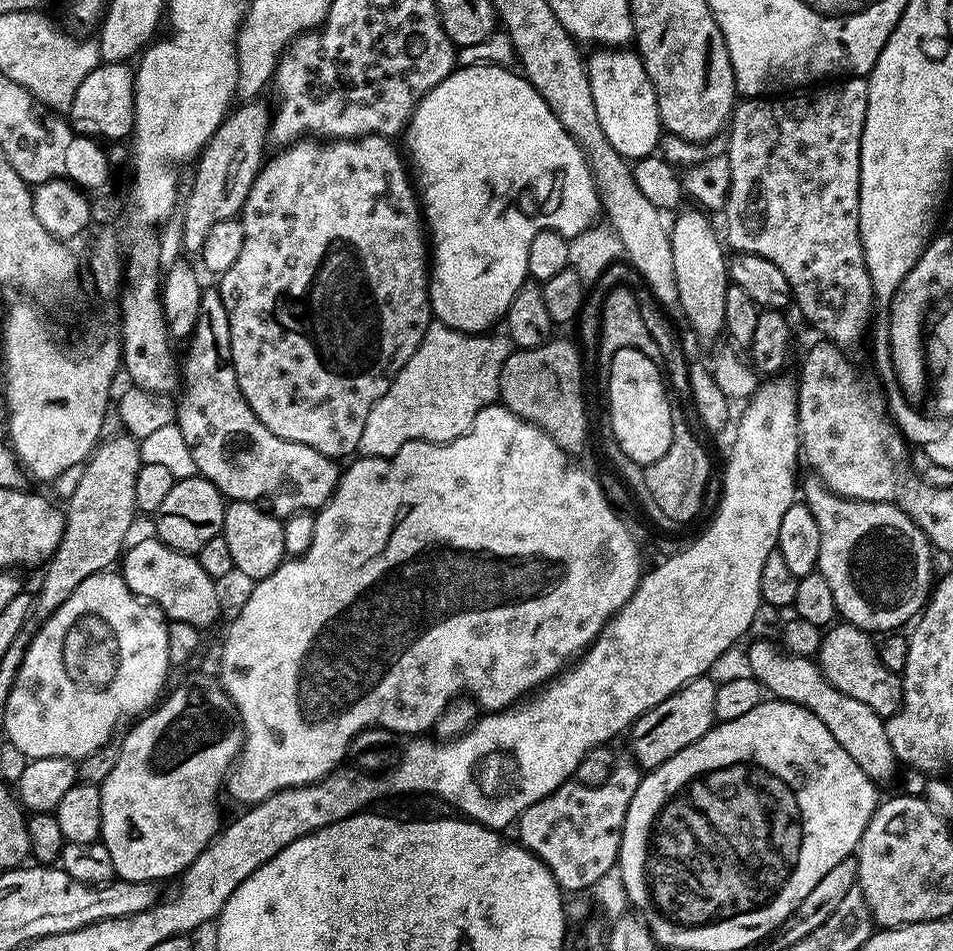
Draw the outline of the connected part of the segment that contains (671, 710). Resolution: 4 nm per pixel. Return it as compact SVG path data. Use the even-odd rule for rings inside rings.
M711 675L699 676L697 680L692 680L688 684L683 684L678 691L670 694L654 710L639 716L630 729L632 736L631 759L640 765L641 769L651 770L662 766L678 750L686 750L698 738L702 738L714 726L716 715L714 714L714 694L716 693L717 681L711 680Z

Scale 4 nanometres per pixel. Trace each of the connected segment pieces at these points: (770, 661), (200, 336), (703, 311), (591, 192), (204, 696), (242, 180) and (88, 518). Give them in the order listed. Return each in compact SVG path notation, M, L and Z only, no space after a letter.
M756 640L748 648L747 671L768 688L777 700L785 700L791 704L810 710L834 734L834 742L862 766L862 770L871 780L883 782L895 774L898 761L894 754L894 746L890 746L890 738L886 734L885 717L874 714L866 702L858 702L858 698L850 698L842 694L824 677L819 663L807 656L785 654L779 647L775 648L768 640Z
M205 291L198 326L192 331L188 353L184 356L184 385L175 401L174 423L180 428L182 437L193 455L196 471L205 476L229 501L241 500L251 504L261 504L277 518L289 518L296 513L319 510L334 494L340 481L341 465L333 457L318 454L302 442L290 442L278 438L271 430L266 430L258 422L258 414L250 410L242 390L238 386L238 374L234 374L234 362L230 354L230 326L226 306L219 291Z
M681 211L681 216L670 224L674 250L674 282L678 282L679 309L683 309L688 315L693 330L700 336L712 336L715 332L724 332L726 290L730 283L728 260L724 256L726 248L718 235L717 225L715 228L703 211L696 211L698 212Z
M494 64L470 65L457 67L449 76L442 78L434 90L426 93L412 111L408 120L406 137L408 148L412 151L414 168L414 184L418 189L418 203L422 209L423 219L426 221L426 232L430 237L430 279L428 281L428 297L432 303L432 315L437 321L450 326L459 332L484 334L495 320L503 321L508 315L508 307L514 294L525 280L529 279L526 266L526 254L530 250L530 242L538 230L554 230L558 234L569 238L577 236L597 223L596 215L601 215L600 195L596 189L596 182L592 177L592 168L584 151L578 147L576 140L554 118L550 106L534 90L532 83L524 79L519 71L511 67L500 67Z
M215 675L196 676L186 681L133 724L136 725L125 734L124 740L119 741L120 753L114 771L100 785L100 840L106 850L110 850L110 862L114 862L119 879L161 882L185 872L220 832L222 819L216 799L220 792L222 796L228 773L244 748L244 726L237 717L232 699Z
M244 102L239 105L241 108L233 107L195 161L196 173L192 176L192 189L188 192L188 201L185 202L184 213L182 213L182 242L185 253L199 254L206 246L206 238L210 238L210 230L214 230L218 222L237 219L243 213L244 203L250 194L250 186L266 160L264 147L269 147L270 144L272 112L269 105L267 108L260 103Z
M127 434L109 440L107 437L97 444L83 465L78 486L66 500L62 542L45 563L40 588L33 597L33 617L37 621L51 617L86 578L111 569L121 559L129 539L128 531L138 519L134 478L138 478L141 465L139 446L140 441Z

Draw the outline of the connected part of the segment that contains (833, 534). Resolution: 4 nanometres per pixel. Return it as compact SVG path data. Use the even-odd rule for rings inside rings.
M809 475L809 480L802 484L802 502L806 506L810 506L810 510L814 514L814 518L818 521L818 562L816 563L818 571L822 574L822 578L826 578L826 583L830 585L830 590L834 594L834 602L836 603L836 611L847 623L858 626L862 631L869 634L888 634L893 630L900 630L904 623L915 621L919 617L923 607L927 604L930 593L934 587L934 549L928 543L924 536L923 530L910 519L910 517L897 508L895 504L875 504L874 502L866 502L865 500L848 500L845 496L840 496L834 490L830 490L819 476ZM872 528L876 528L876 544L877 548L873 550L873 560L867 560L864 557L864 536L868 536L872 532Z

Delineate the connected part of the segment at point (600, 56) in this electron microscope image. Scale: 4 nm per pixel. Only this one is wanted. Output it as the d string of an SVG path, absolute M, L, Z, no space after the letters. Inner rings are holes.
M601 47L593 52L596 53L592 57L589 55L586 60L590 90L594 107L598 109L598 118L602 122L602 130L606 130L606 138L610 138L610 146L614 146L620 156L632 162L653 155L651 150L646 148L646 144L659 145L662 125L654 86L639 55L623 47Z

